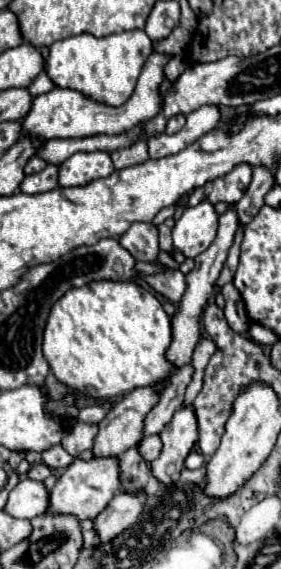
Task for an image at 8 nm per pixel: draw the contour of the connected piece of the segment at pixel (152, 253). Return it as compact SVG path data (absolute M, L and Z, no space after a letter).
M137 223L137 225L131 225L129 231L119 237L119 243L123 249L133 253L135 259L155 261L159 251L157 235L159 231L153 223Z

